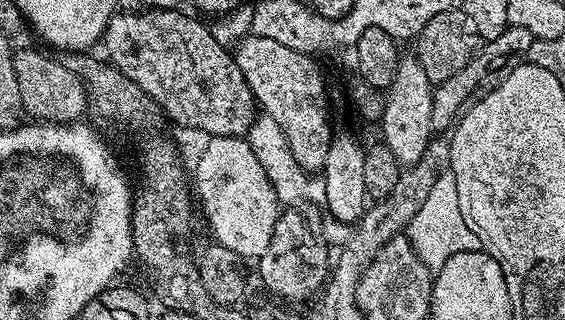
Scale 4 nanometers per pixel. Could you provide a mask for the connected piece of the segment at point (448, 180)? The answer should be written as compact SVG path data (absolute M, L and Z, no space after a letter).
M441 174L432 184L432 192L424 199L424 204L416 216L412 216L410 225L404 231L405 237L410 239L416 256L428 267L431 272L436 272L456 256L456 252L468 252L479 249L478 237L464 224L464 216L460 213L460 196L456 196L456 180L453 174Z

